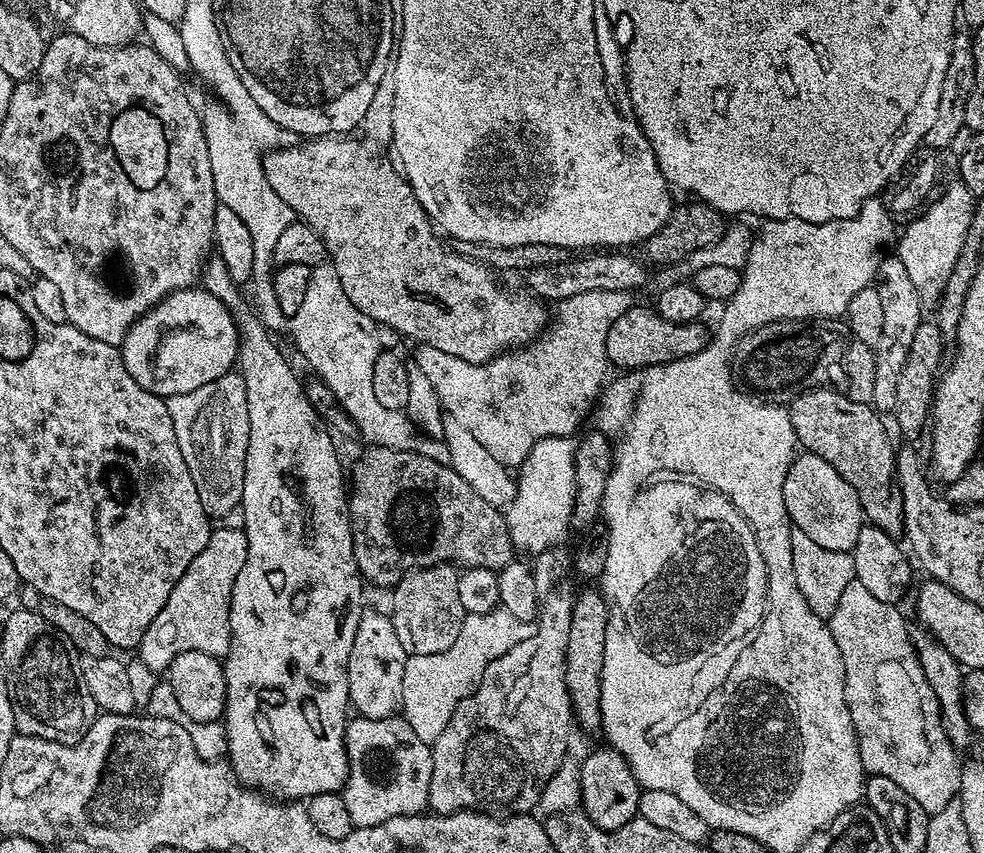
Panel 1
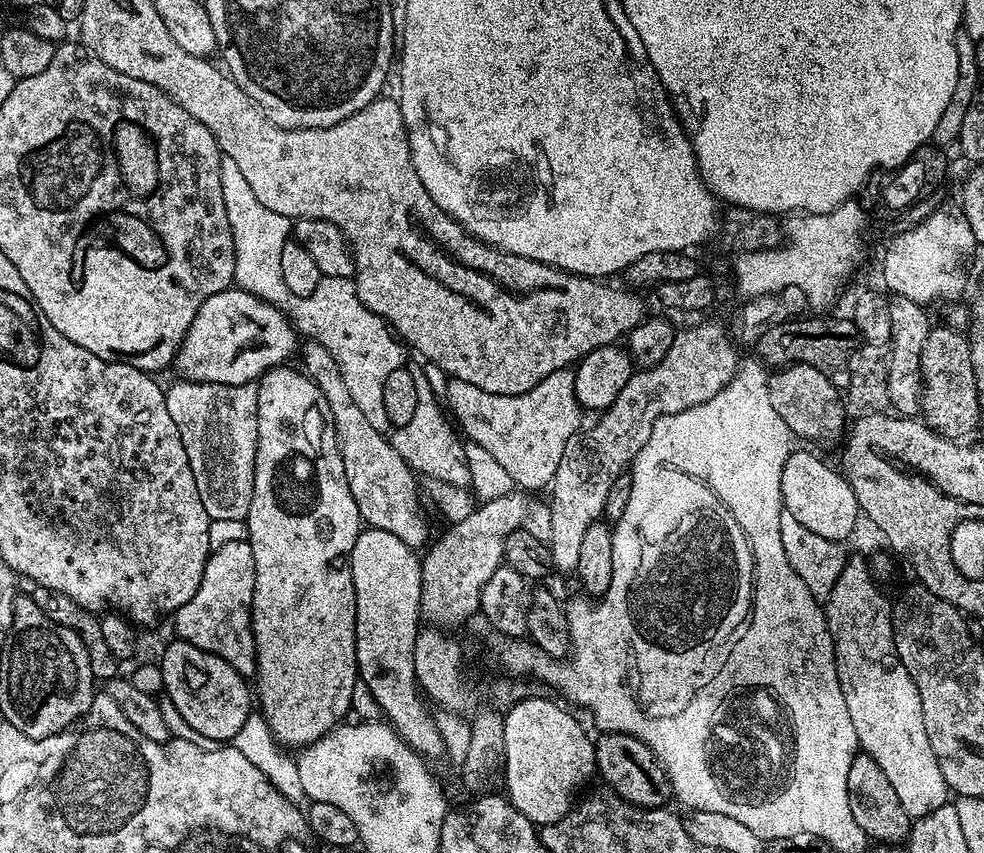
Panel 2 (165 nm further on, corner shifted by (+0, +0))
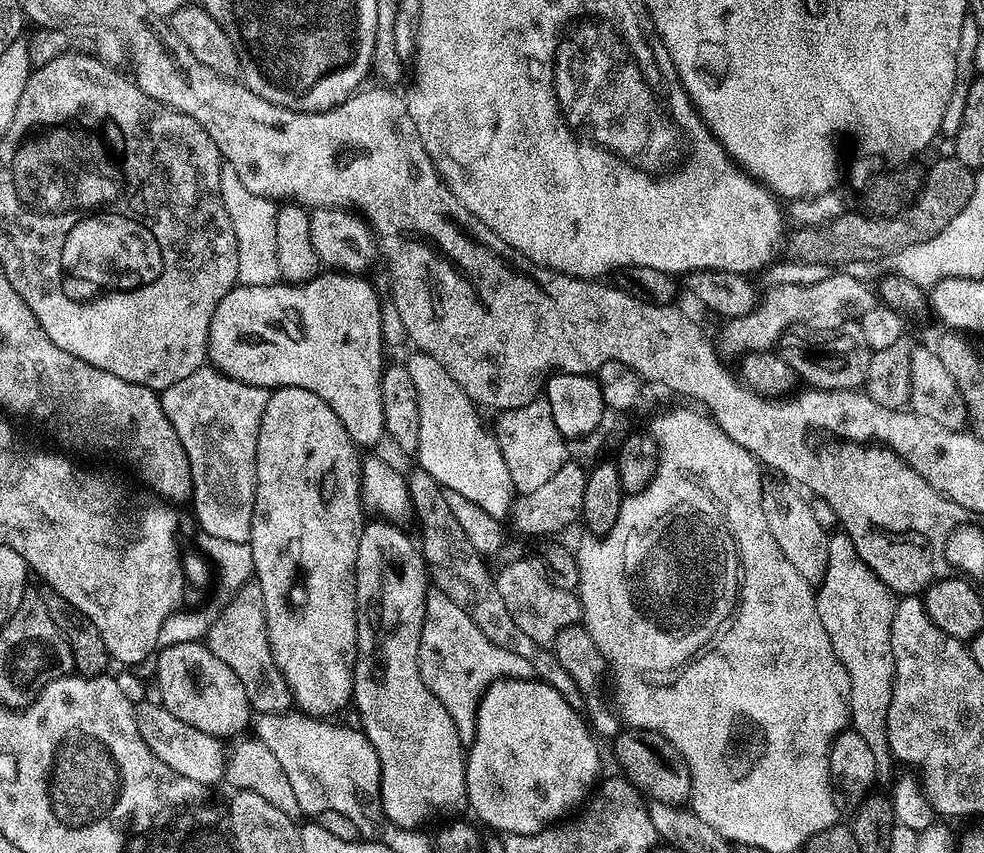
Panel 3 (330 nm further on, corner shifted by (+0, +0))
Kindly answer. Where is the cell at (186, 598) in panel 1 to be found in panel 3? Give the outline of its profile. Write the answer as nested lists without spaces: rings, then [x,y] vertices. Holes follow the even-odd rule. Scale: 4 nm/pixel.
[[[249,582],[237,590],[236,596],[210,626],[206,645],[241,679],[242,685],[248,691],[251,707],[255,711],[287,712],[293,707],[290,686],[286,686],[286,678],[282,670],[278,670],[278,662],[274,662],[274,654],[270,650],[266,610],[259,584]]]

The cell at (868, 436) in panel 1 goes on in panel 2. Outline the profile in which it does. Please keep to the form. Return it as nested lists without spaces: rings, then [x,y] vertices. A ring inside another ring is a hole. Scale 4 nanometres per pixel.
[[[789,364],[786,368],[775,369],[768,377],[768,389],[770,403],[774,406],[774,410],[778,410],[778,415],[782,417],[782,422],[786,422],[793,437],[800,439],[801,436],[804,440],[839,441],[845,435],[845,401],[842,399],[841,389],[814,366]]]

